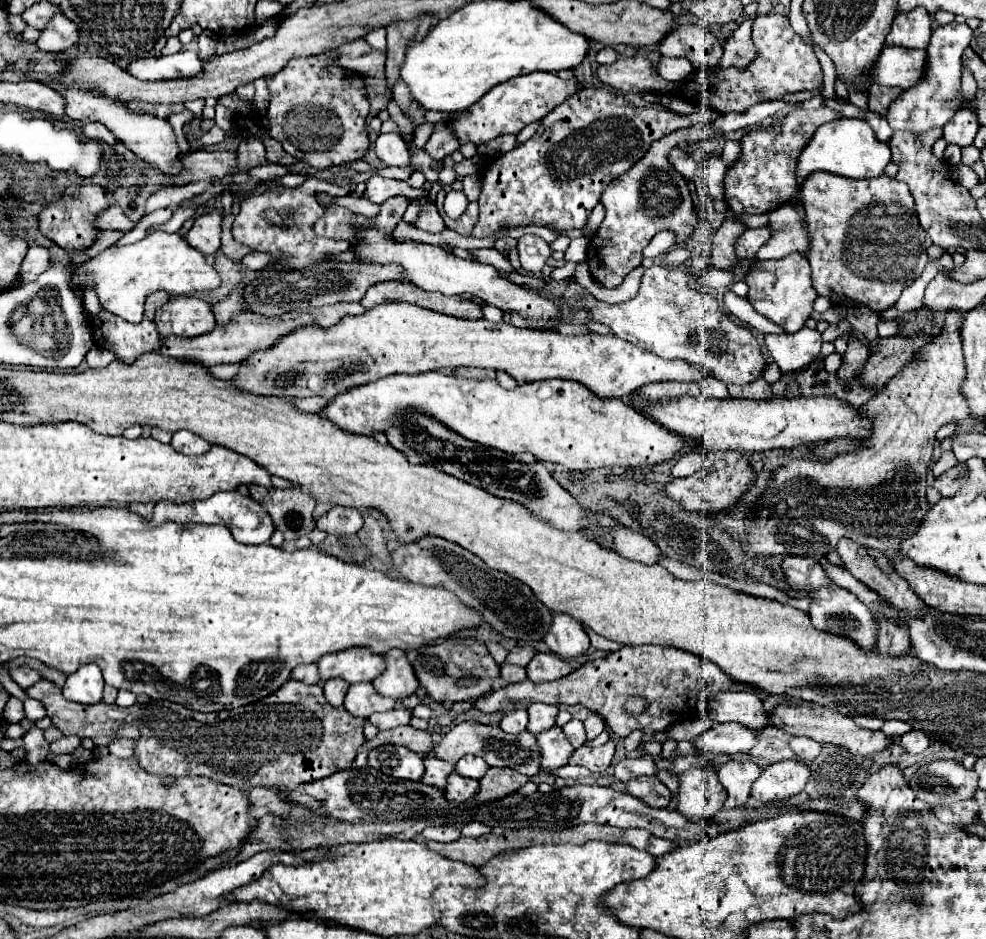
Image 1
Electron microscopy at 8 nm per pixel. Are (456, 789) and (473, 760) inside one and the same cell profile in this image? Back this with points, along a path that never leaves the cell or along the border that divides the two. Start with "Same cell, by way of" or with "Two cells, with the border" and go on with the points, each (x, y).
Two cells, with the border (454, 772), (460, 773), (463, 777), (470, 777), (471, 779), (479, 780)

